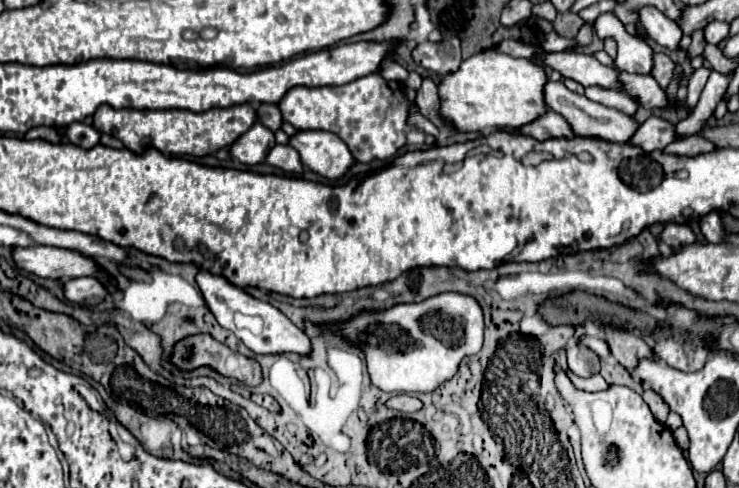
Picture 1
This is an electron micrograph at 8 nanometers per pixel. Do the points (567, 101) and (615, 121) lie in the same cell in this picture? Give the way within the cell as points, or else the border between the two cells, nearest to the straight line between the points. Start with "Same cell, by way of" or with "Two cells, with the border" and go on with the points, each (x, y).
Same cell, by way of (567, 102), (586, 121)

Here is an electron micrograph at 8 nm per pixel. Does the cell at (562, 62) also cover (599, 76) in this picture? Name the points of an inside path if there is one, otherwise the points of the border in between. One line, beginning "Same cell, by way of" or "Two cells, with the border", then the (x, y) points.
Same cell, by way of (581, 74)

